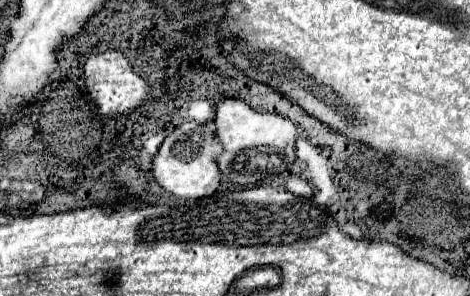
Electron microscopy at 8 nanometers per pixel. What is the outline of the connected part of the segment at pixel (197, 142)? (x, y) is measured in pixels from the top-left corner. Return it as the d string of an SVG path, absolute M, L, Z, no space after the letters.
M185 121L183 125L175 127L161 143L159 153L153 159L153 175L157 183L175 197L185 199L211 197L221 185L221 171L217 167L217 157L221 155L221 151L223 147L215 139L211 125Z

